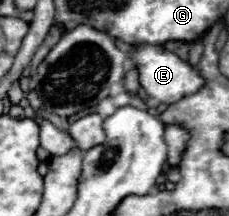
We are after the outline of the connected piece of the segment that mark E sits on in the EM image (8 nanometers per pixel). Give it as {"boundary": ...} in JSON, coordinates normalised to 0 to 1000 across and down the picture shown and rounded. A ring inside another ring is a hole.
{"boundary":[[[616,204],[607,231],[590,231],[590,250],[572,259],[572,278],[607,315],[607,380],[616,380],[616,398],[686,472],[764,481],[790,454],[834,444],[834,435],[869,426],[895,398],[895,361],[878,352],[878,333],[860,324],[860,306],[825,296],[817,278],[790,278],[773,250],[721,231],[712,213],[659,213],[659,204],[624,213]]]}

